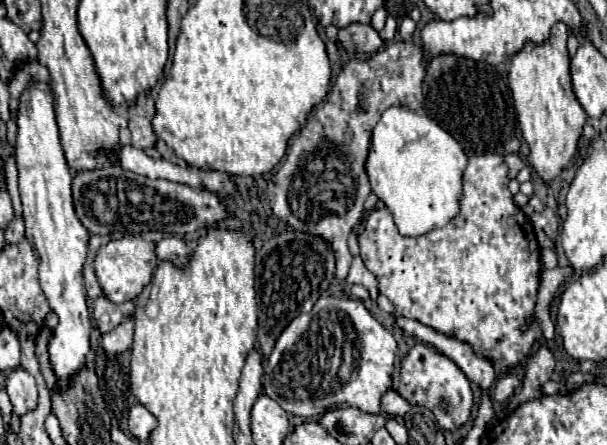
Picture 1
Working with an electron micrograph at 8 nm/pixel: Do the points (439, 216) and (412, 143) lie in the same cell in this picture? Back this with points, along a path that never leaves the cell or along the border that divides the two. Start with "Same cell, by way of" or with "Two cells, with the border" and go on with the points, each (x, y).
Same cell, by way of (427, 213)

